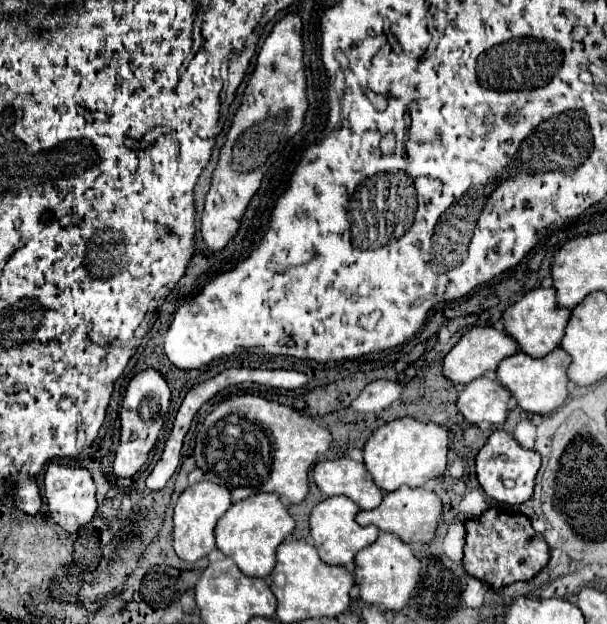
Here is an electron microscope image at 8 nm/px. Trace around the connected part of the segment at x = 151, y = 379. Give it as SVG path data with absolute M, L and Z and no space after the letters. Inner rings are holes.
M146 368L128 382L124 398L122 398L122 406L120 406L122 428L120 428L120 446L118 446L116 458L114 458L116 476L130 478L132 474L136 474L142 468L142 464L148 458L148 452L156 444L156 438L164 426L164 416L168 412L168 406L170 406L170 388L158 370Z

